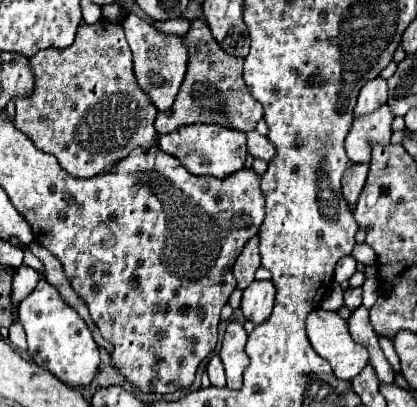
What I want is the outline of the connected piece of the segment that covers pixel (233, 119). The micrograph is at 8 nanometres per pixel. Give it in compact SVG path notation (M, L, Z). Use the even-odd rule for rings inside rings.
M194 18L190 20L190 30L182 36L186 48L190 50L190 66L186 66L186 78L178 90L178 98L170 110L158 112L154 126L158 132L172 132L186 124L220 124L232 130L250 132L262 118L262 106L250 96L242 80L244 60L226 54L218 42L212 38L208 26ZM194 88L194 96L192 96Z

